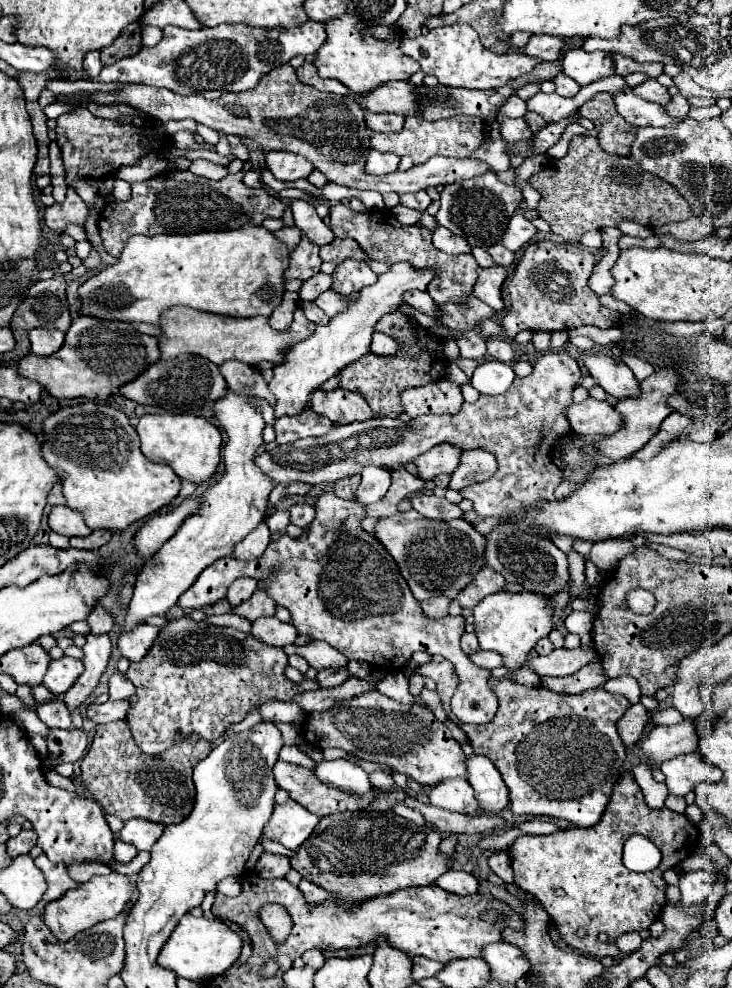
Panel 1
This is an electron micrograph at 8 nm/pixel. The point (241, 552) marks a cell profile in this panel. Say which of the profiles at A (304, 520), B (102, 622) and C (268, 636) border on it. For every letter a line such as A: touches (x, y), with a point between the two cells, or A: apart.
A: apart
B: apart
C: apart

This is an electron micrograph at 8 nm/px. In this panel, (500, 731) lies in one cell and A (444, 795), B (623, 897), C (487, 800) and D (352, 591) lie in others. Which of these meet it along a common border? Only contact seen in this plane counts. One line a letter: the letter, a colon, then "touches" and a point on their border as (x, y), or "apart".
A: apart
B: touches (603, 810)
C: touches (499, 773)
D: touches (458, 687)

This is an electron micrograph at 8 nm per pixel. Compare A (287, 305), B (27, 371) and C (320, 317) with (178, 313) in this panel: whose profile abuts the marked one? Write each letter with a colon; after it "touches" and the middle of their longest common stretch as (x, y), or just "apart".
A: touches (285, 330)
B: touches (158, 348)
C: touches (306, 317)

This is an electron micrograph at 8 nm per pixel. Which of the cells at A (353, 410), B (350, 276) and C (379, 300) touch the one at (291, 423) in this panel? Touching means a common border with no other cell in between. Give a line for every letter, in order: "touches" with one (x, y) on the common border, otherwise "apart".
A: touches (320, 414)
B: apart
C: touches (293, 414)

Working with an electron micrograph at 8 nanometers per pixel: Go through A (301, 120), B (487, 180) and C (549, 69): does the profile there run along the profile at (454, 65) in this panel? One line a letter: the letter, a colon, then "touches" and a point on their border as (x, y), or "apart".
A: apart
B: apart
C: touches (535, 66)

